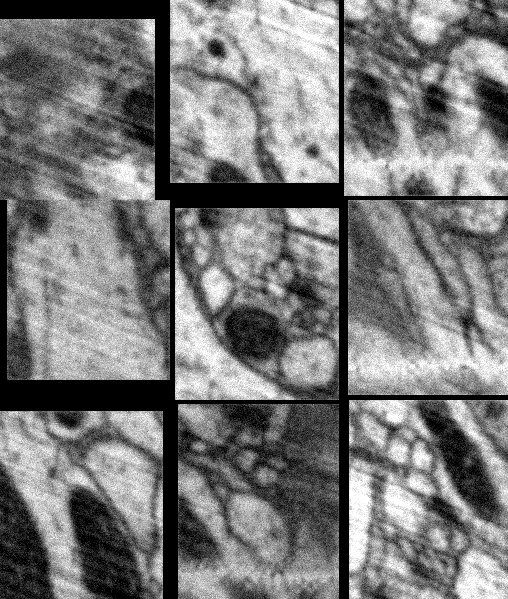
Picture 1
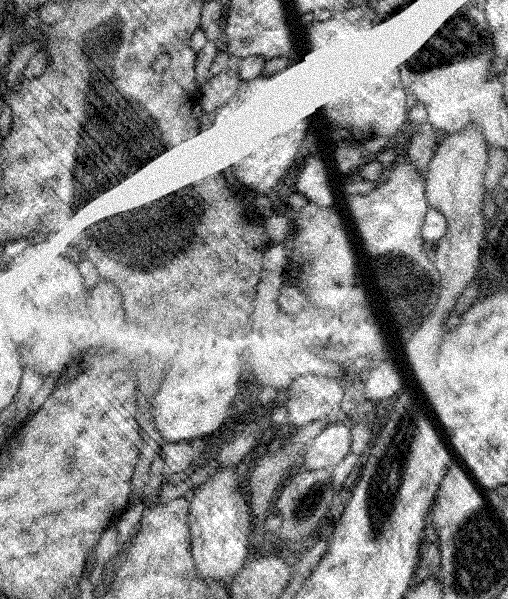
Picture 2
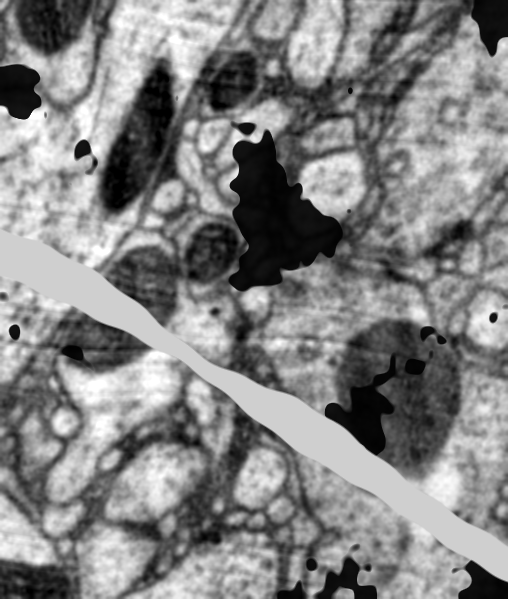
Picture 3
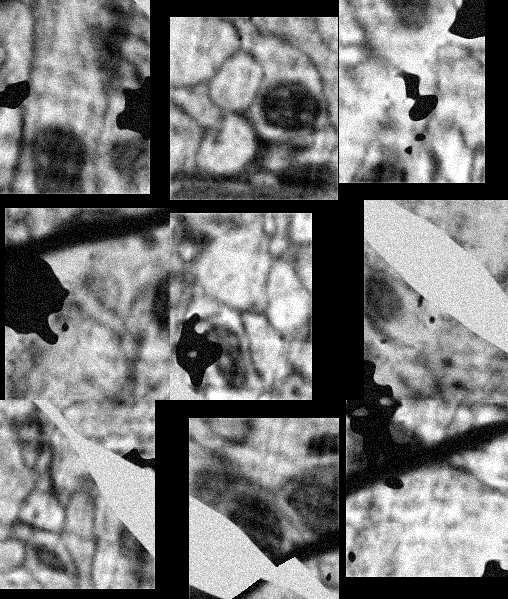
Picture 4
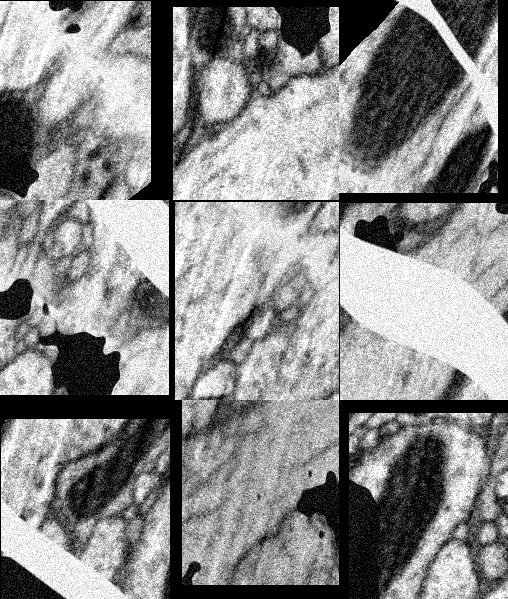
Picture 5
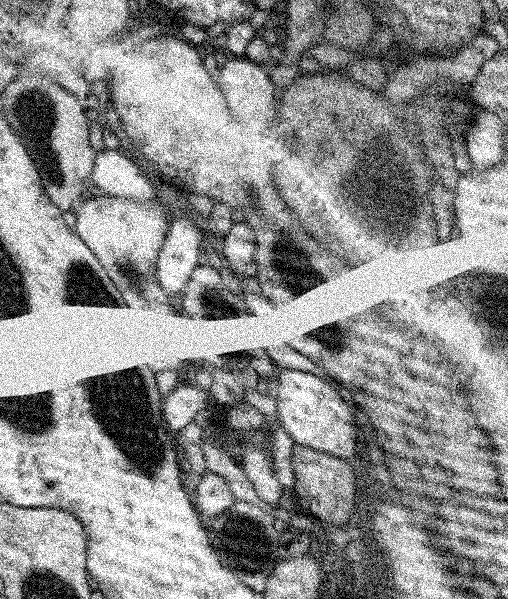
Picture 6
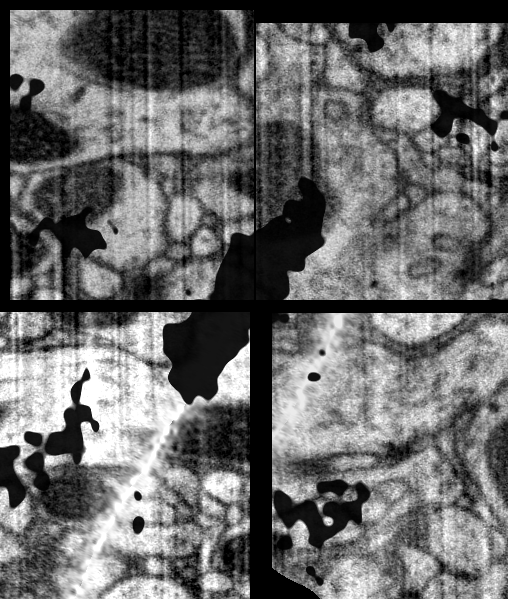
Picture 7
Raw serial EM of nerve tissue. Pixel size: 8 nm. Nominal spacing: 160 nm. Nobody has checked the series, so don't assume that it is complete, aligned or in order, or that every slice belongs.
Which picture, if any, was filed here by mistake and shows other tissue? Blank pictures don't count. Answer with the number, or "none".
4

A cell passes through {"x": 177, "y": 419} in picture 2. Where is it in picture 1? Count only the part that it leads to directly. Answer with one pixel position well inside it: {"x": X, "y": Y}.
{"x": 485, "y": 592}

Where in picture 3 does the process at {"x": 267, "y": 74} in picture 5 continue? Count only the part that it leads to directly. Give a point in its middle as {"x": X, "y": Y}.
{"x": 328, "y": 132}

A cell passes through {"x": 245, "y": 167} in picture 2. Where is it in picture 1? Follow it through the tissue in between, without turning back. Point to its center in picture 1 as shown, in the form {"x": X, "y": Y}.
{"x": 254, "y": 520}

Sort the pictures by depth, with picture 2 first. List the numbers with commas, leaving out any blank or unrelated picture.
2, 3, 7, 6, 1, 5

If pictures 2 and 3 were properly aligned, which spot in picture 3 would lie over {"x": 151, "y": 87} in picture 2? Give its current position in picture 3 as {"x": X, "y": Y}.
{"x": 356, "y": 513}

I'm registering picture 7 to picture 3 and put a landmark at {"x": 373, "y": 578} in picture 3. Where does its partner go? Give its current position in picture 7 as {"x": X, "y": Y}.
{"x": 430, "y": 257}

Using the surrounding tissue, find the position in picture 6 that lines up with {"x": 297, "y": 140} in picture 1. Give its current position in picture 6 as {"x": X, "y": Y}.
{"x": 129, "y": 578}

